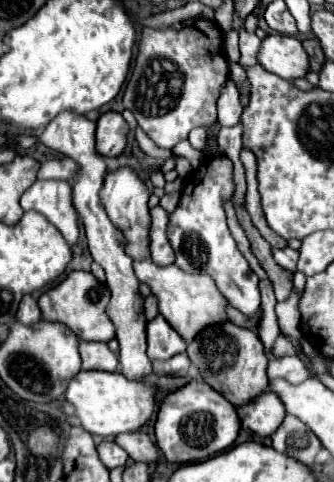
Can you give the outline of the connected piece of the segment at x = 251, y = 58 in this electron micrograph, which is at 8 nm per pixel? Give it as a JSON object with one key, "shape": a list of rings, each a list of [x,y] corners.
{"shape":[[[241,26],[239,30],[239,52],[241,52],[241,58],[239,58],[239,64],[243,68],[249,68],[251,64],[255,64],[255,54],[259,50],[259,38],[255,36],[255,32],[245,32],[245,28]]]}

